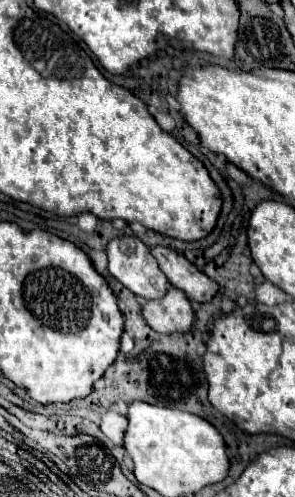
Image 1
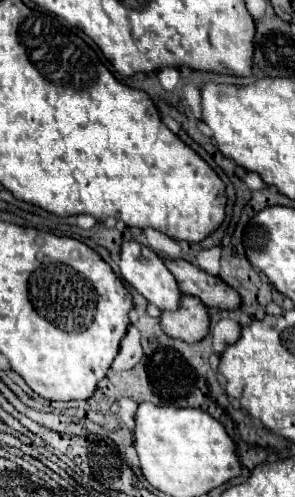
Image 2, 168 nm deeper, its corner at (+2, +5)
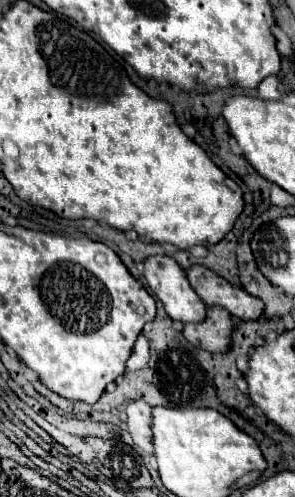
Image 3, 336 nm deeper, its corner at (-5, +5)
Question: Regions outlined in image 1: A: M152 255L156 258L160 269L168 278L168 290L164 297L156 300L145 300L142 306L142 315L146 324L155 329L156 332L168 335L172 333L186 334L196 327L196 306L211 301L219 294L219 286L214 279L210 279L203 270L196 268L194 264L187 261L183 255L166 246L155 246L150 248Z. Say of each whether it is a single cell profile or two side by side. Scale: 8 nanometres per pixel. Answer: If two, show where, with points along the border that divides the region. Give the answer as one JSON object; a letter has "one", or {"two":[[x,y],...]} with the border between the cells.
{"A":{"two":[[169,284],[171,283],[179,288],[194,305]]}}

